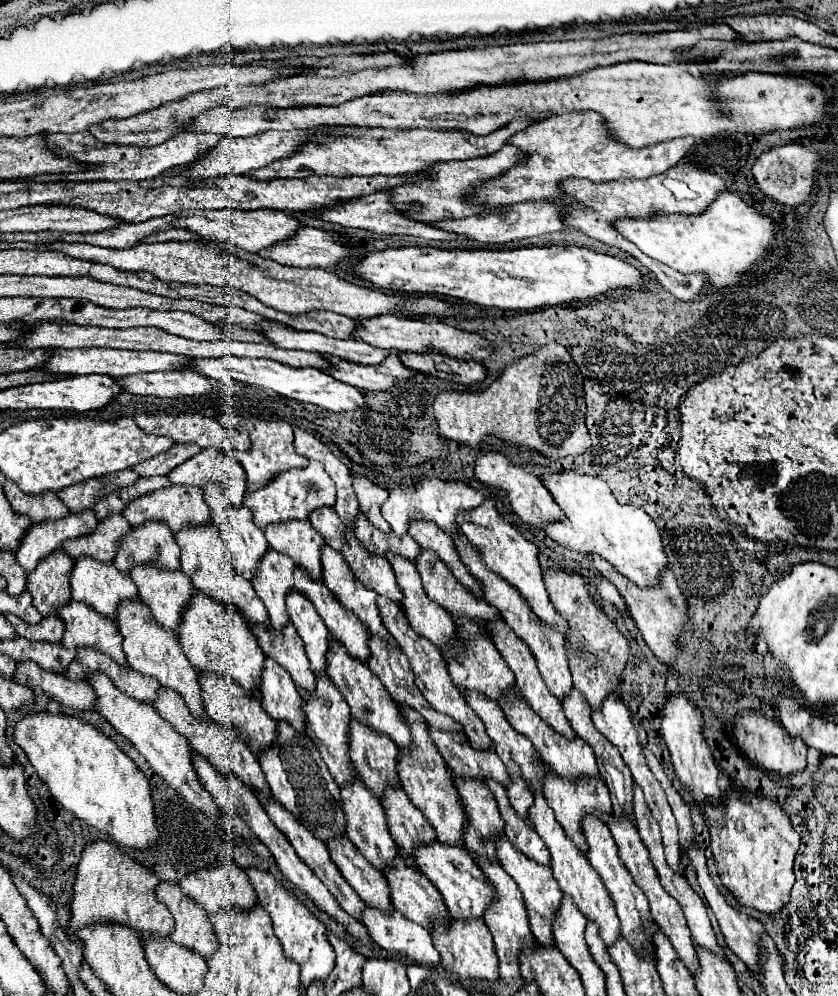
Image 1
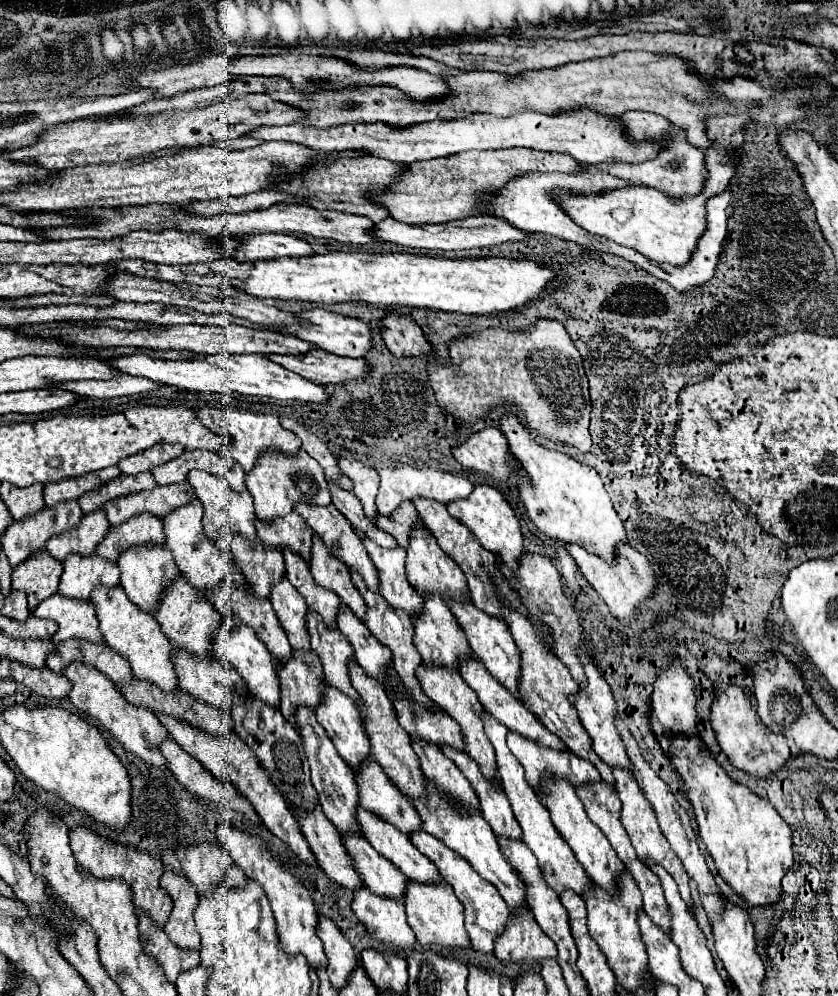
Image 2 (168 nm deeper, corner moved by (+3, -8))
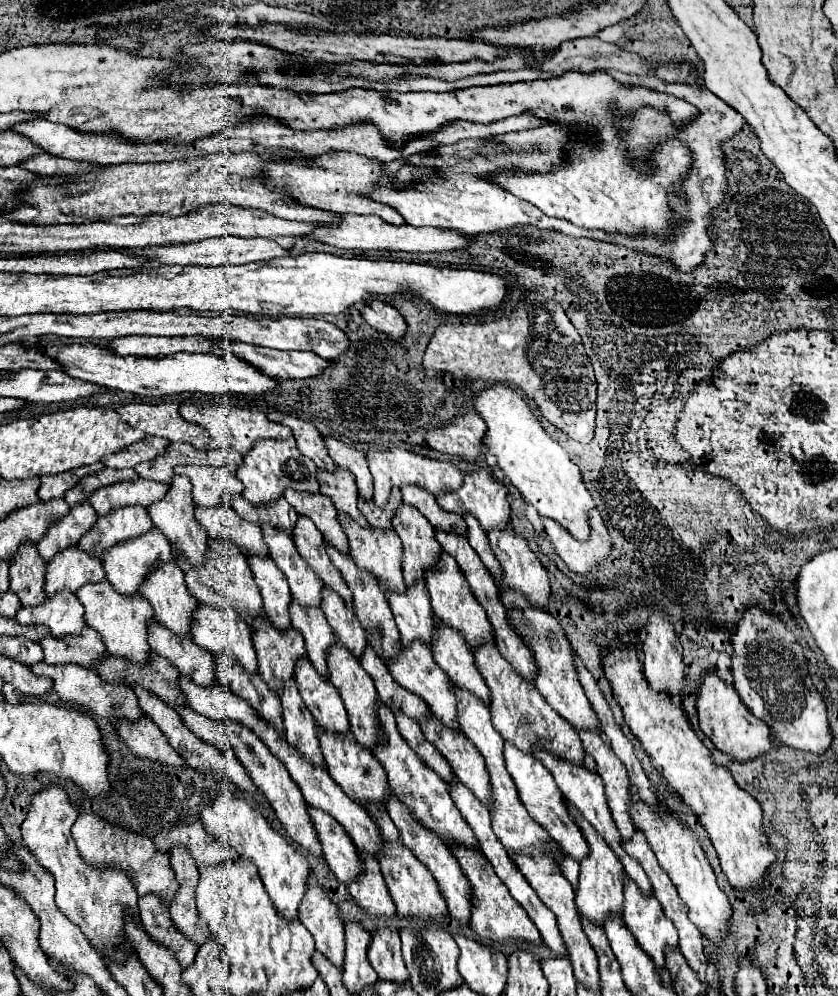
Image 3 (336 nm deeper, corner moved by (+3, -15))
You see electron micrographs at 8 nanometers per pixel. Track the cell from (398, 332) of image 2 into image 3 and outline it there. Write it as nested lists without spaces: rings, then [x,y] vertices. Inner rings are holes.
[[[369,301],[363,307],[363,319],[377,331],[387,333],[387,337],[395,343],[399,343],[399,339],[403,339],[403,335],[407,333],[407,323],[403,319],[403,315],[399,315],[399,311],[395,307],[391,307],[389,303],[383,301]]]

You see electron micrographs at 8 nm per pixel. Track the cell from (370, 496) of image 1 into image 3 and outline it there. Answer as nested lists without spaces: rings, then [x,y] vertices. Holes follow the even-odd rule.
[[[333,437],[325,439],[325,447],[329,449],[329,455],[331,459],[351,471],[351,475],[355,475],[355,483],[357,483],[357,489],[359,489],[359,497],[369,503],[373,499],[373,479],[371,479],[371,473],[369,473],[369,467],[367,467],[367,459],[363,455],[363,451],[357,451],[355,447],[349,447]]]

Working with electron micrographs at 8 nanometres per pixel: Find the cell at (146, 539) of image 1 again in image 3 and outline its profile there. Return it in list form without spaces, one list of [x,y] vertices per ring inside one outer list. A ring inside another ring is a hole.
[[[123,507],[113,511],[111,515],[99,517],[93,529],[81,537],[77,547],[89,553],[91,557],[101,557],[105,551],[109,551],[117,543],[139,537],[151,529],[153,529],[153,523],[147,509]]]

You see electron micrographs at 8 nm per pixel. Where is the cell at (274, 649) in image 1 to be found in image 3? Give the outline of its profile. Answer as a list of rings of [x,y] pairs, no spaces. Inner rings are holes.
[[[209,539],[209,543],[211,543],[211,551],[209,551],[203,567],[195,569],[195,567],[191,567],[191,563],[177,559],[177,565],[185,571],[185,583],[187,583],[189,591],[199,599],[199,603],[211,605],[216,609],[233,607],[247,623],[253,623],[255,619],[267,621],[267,613],[263,613],[263,599],[259,595],[259,589],[255,587],[251,567],[249,567],[249,561],[245,559],[245,555],[229,541],[225,543],[219,539]]]

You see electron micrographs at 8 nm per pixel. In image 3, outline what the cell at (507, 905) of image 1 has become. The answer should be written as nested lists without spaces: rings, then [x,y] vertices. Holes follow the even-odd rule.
[[[391,795],[389,801],[387,801],[387,813],[389,813],[389,817],[393,819],[395,827],[399,829],[399,839],[401,839],[401,843],[403,843],[405,847],[409,847],[409,849],[413,851],[413,855],[433,873],[433,877],[435,877],[435,881],[439,883],[439,889],[441,889],[441,893],[443,893],[443,897],[445,897],[445,901],[447,901],[451,919],[459,921],[461,925],[469,925],[469,923],[471,923],[471,911],[473,911],[473,887],[471,887],[469,879],[463,875],[463,871],[461,871],[461,867],[459,867],[459,861],[451,855],[449,847],[447,847],[443,841],[439,841],[439,837],[437,837],[435,833],[431,833],[429,829],[421,827],[421,825],[411,817],[409,809],[407,809],[405,805],[401,805],[401,803],[395,799],[395,795]]]

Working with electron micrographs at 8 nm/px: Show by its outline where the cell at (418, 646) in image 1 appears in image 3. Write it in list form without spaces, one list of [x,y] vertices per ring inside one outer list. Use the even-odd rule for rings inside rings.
[[[325,543],[325,545],[327,545],[327,555],[331,557],[333,565],[341,571],[343,579],[347,581],[349,589],[353,591],[355,615],[357,615],[361,627],[363,627],[365,633],[367,633],[367,641],[371,643],[371,647],[373,647],[383,659],[389,659],[389,661],[391,661],[391,659],[397,659],[397,657],[399,657],[399,651],[401,651],[401,639],[399,639],[399,629],[397,629],[397,625],[395,625],[395,619],[393,619],[393,615],[391,615],[391,607],[389,607],[387,599],[385,599],[385,593],[381,591],[381,587],[377,585],[377,581],[373,579],[373,575],[367,573],[365,569],[357,567],[355,561],[353,561],[349,555],[339,553],[339,551],[337,551],[335,547],[331,547],[329,543]]]

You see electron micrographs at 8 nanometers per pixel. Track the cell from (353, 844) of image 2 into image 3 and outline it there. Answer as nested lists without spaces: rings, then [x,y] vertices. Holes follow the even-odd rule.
[[[311,807],[311,819],[319,833],[319,841],[323,845],[323,855],[329,869],[345,885],[355,881],[363,873],[363,861],[347,831],[337,823],[337,819],[313,807]]]

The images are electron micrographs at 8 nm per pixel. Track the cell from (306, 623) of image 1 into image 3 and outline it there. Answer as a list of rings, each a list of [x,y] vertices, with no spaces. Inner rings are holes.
[[[249,557],[249,565],[253,571],[255,583],[259,585],[269,621],[277,629],[289,629],[289,605],[293,599],[291,599],[285,575],[279,571],[279,567],[275,567],[271,559]]]

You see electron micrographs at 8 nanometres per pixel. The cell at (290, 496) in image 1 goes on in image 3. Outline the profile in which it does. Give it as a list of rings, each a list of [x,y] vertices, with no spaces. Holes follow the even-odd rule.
[[[281,439],[281,441],[259,441],[253,445],[251,453],[245,455],[243,465],[237,469],[237,477],[245,485],[243,497],[251,505],[267,505],[271,501],[277,501],[283,497],[287,489],[295,491],[305,491],[305,493],[319,493],[319,483],[317,483],[317,465],[299,453],[295,439]]]

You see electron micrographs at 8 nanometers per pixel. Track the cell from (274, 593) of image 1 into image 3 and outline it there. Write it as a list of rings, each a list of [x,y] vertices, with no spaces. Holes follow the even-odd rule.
[[[223,503],[213,509],[195,507],[195,519],[205,527],[211,539],[227,539],[233,545],[237,545],[241,553],[245,553],[247,557],[249,555],[269,557],[261,529],[255,527],[255,523],[239,519],[239,515],[235,515],[235,509],[231,505]]]

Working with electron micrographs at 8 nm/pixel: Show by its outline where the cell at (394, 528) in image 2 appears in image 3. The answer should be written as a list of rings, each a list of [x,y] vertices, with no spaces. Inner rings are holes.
[[[393,489],[391,491],[391,497],[389,497],[389,503],[381,509],[377,507],[375,503],[365,503],[359,499],[359,511],[365,515],[365,519],[369,521],[371,527],[377,527],[377,529],[391,529],[391,519],[395,515],[395,511],[399,509],[401,505],[401,491],[399,489]]]

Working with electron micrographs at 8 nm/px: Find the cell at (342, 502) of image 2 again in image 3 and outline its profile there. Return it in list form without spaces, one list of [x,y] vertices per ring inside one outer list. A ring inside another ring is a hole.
[[[319,469],[317,479],[319,479],[319,485],[321,485],[321,493],[327,495],[339,511],[347,513],[361,527],[369,527],[369,523],[363,519],[363,515],[357,509],[355,477],[351,477],[349,471],[337,469],[335,473],[327,473],[327,471]]]

